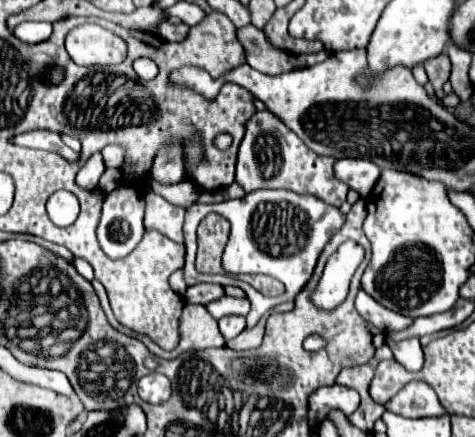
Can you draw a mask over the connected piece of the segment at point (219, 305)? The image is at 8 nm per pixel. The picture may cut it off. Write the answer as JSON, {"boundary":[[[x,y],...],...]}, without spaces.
{"boundary":[[[222,296],[210,304],[206,304],[208,312],[218,320],[222,316],[228,316],[228,314],[240,314],[240,316],[246,316],[250,312],[250,302],[248,298],[232,298],[232,296]]]}

